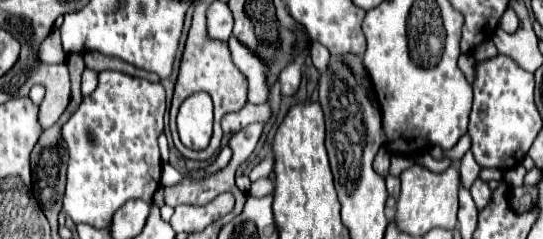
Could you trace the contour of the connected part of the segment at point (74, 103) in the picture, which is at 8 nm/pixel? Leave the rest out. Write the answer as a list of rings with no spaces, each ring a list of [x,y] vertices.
[[[71,53],[71,55],[67,55],[65,65],[69,67],[69,77],[71,77],[71,103],[65,109],[65,113],[61,115],[61,125],[77,111],[77,107],[81,103],[81,73],[85,69],[83,53]]]

